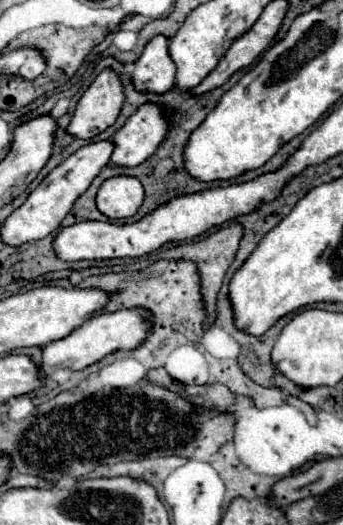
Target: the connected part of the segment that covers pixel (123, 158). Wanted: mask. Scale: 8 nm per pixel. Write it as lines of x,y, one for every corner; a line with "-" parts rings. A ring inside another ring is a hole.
153,103
141,105
137,109
137,113
131,115
125,121
125,125
111,137
113,155
111,155
109,165
115,165
115,167
137,167
137,165
141,165
145,159
149,159
155,153
155,149
163,141
167,129
169,129
169,115
161,113
159,105
153,105

